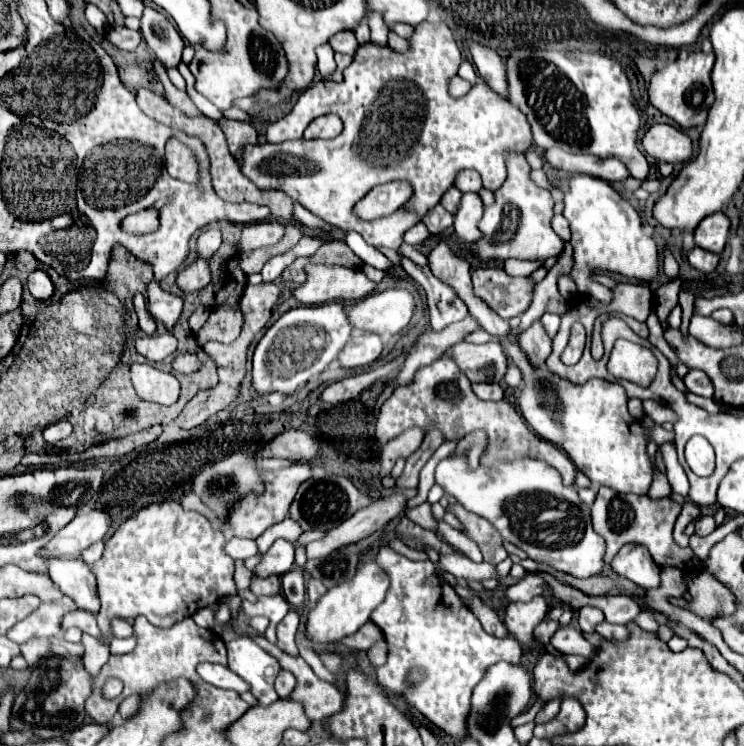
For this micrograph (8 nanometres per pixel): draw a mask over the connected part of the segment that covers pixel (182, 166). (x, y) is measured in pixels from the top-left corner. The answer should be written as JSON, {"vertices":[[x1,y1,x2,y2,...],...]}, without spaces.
{"vertices":[[170,138,166,144,166,168,172,178,184,182,198,180,198,164,194,154,186,146,182,146,176,138]]}

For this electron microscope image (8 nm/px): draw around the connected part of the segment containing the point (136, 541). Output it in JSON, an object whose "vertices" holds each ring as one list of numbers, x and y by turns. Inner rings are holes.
{"vertices":[[166,500,154,502,142,508,132,518,124,520,118,530,104,542,104,554,98,562,90,566,98,582,98,596,102,608,98,612,98,626,102,636,98,638,100,644,110,646,112,628,110,622,114,618,134,620,136,616,146,616,158,628,170,628,176,622,196,614,200,608,212,606,220,602,224,596,238,594,234,582,234,560,224,552,226,536,222,530,212,528,210,520,194,510,184,510,180,502]]}

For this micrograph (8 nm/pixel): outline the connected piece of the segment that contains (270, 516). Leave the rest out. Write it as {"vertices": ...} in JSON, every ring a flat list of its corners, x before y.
{"vertices":[[302,462,302,464,292,464,288,468,282,470,272,470,264,474,264,484,266,484,266,492,262,496,248,496,242,502,238,502,230,514,230,526,234,530,234,536,238,538,250,538,256,540,266,528,270,528,272,524,282,522,288,516,292,498,296,496,296,490,302,482,306,482,308,478,312,478,312,462]]}

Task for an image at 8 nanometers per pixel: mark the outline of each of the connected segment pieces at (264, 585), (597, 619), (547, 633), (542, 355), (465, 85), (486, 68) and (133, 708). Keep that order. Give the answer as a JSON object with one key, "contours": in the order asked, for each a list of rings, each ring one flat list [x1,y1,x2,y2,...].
{"contours":[[[252,574,252,582,250,582,250,592,256,594,256,596,262,596,262,594,276,594,280,590,280,576,272,574,268,578,260,578,256,574]],[[584,606,578,614,578,622,580,622,580,628,584,632,594,632,594,626,600,624,604,620,604,614,600,608,592,608,592,606]],[[544,618,542,624,534,630,534,634,536,634,536,638,538,638,540,642,548,642,556,630,558,630,558,622,552,620,552,618]],[[534,322,526,332,522,332,518,342,520,342,520,348,524,350,524,354,528,354,528,358,532,358,532,362,536,362,536,366,542,366,552,350,552,340,546,336,540,322]],[[460,76,450,78,450,84,448,84,448,92,450,92,450,96,460,98,460,96,464,96,470,88,472,88,472,84,470,84,470,82,466,82,466,80,462,80]],[[476,42,470,44,470,54,472,54,472,60,474,60,476,68,478,68,478,74,486,80,486,84,492,90,496,90,496,94,508,98,506,66,500,60,500,56,492,48,486,48,486,46,476,44]],[[132,695,126,698,126,700,122,702,122,704,120,704,118,708,118,713,124,720,126,720,137,712,140,702,141,702,140,696]]]}

